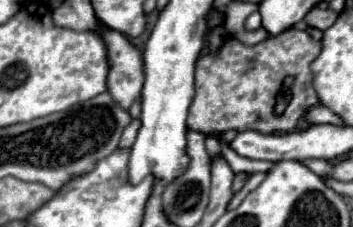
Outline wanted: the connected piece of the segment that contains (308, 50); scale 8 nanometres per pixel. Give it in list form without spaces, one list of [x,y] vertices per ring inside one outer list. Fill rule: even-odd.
[[[288,29],[284,33],[280,33],[278,37],[272,39],[264,39],[258,45],[244,45],[234,37],[228,37],[224,41],[224,45],[220,47],[220,51],[216,55],[202,55],[196,63],[196,97],[190,105],[190,113],[188,113],[188,129],[200,131],[204,135],[208,133],[224,133],[230,129],[236,131],[244,131],[244,129],[254,129],[260,133],[274,133],[274,131],[292,131],[298,123],[298,119],[306,113],[306,109],[310,107],[320,107],[320,99],[312,87],[312,71],[310,71],[310,63],[320,55],[322,51],[322,43],[314,41],[310,37],[310,33],[306,31],[298,31],[298,29]],[[292,75],[294,77],[294,85],[292,85],[292,101],[288,105],[288,109],[284,111],[282,117],[274,115],[274,97],[276,91],[282,83],[284,77]]]

